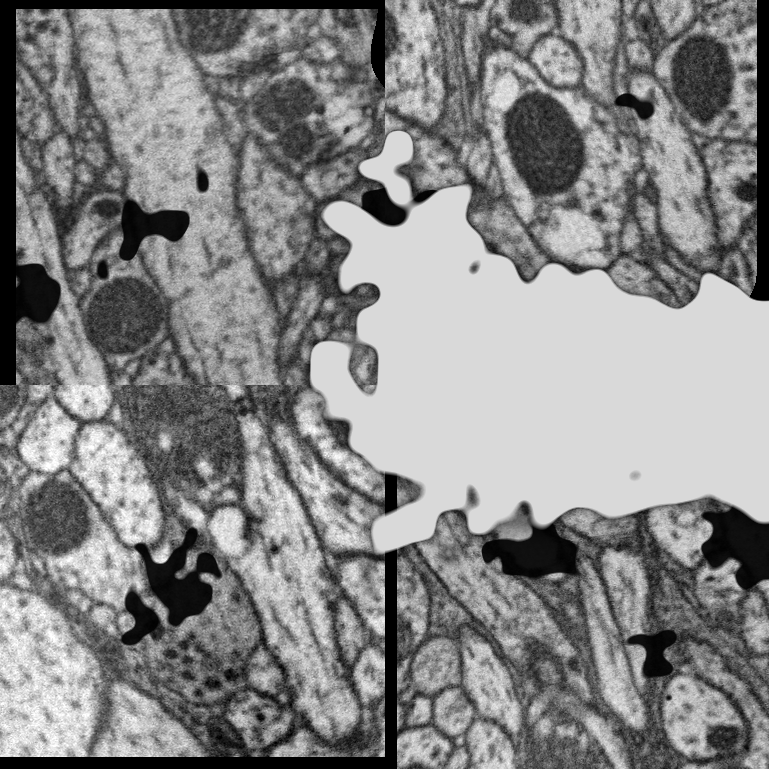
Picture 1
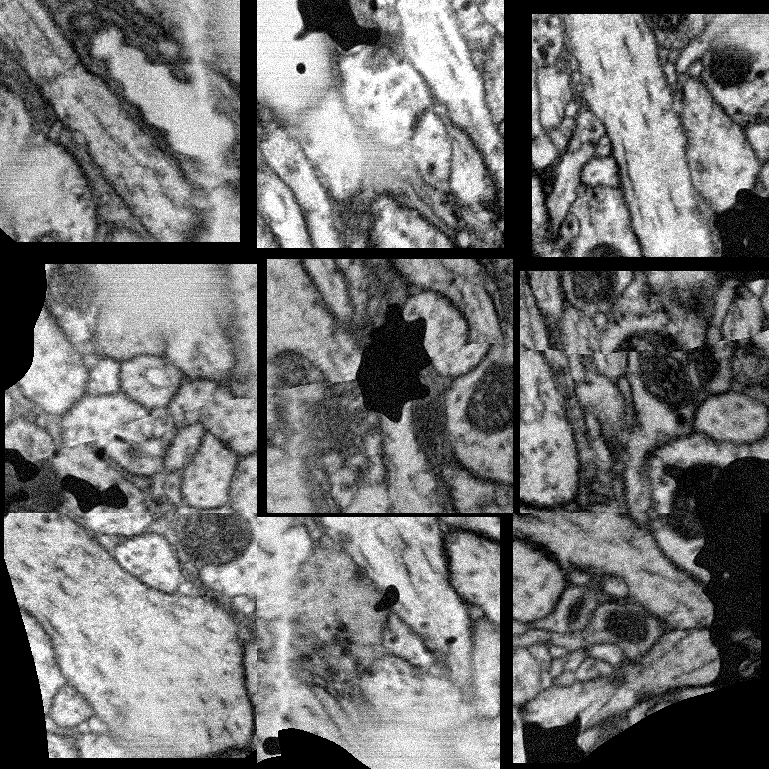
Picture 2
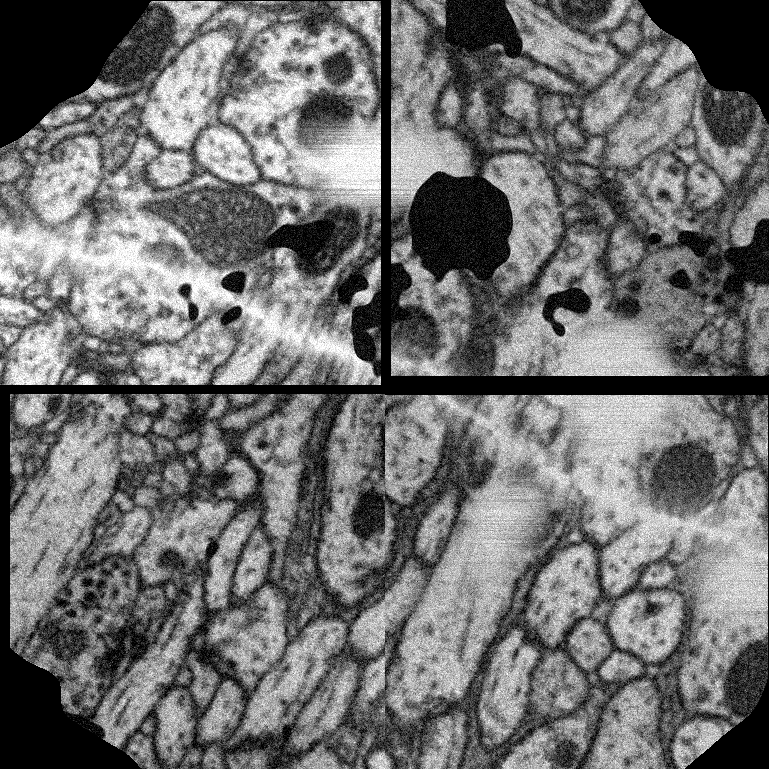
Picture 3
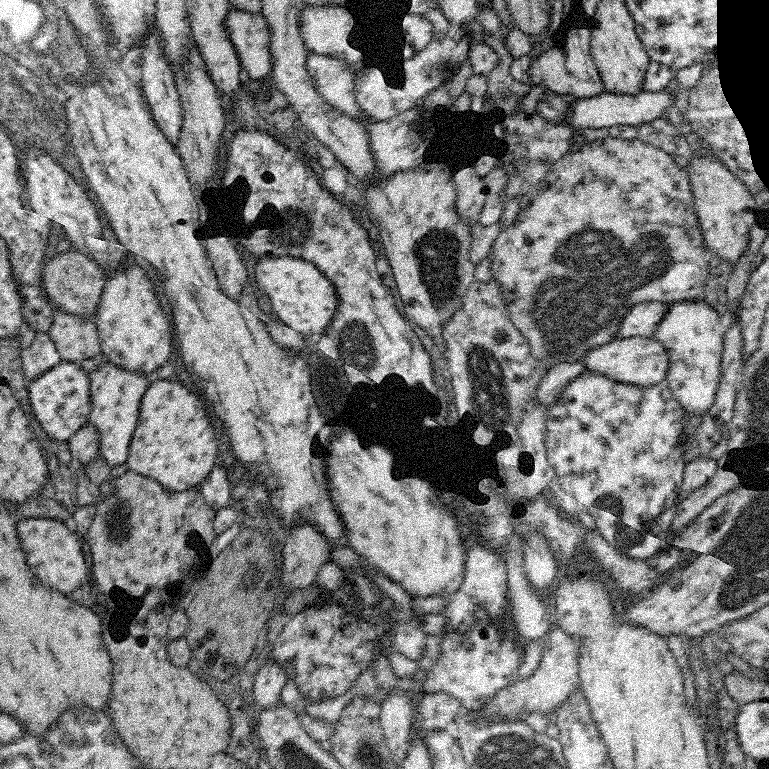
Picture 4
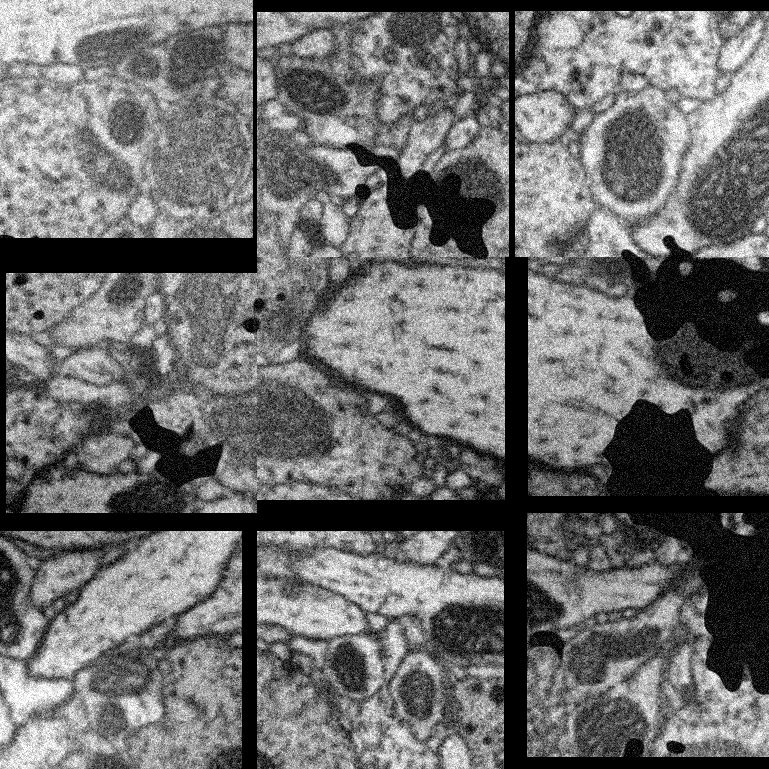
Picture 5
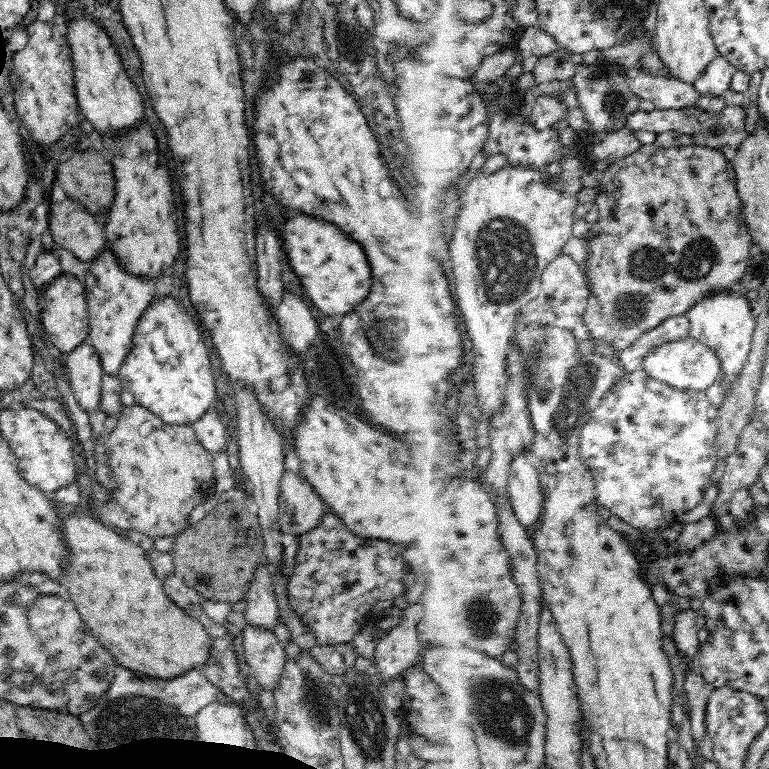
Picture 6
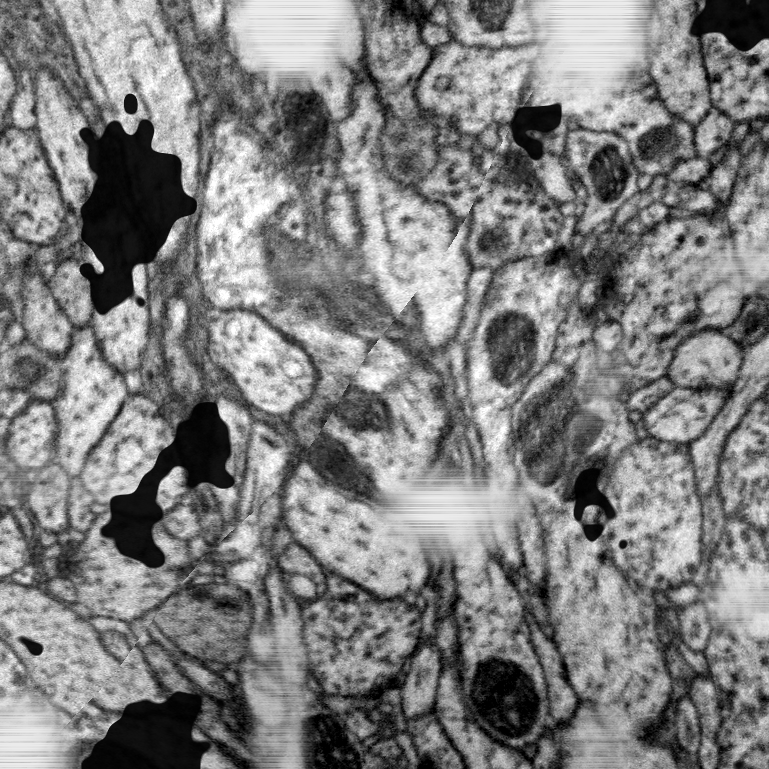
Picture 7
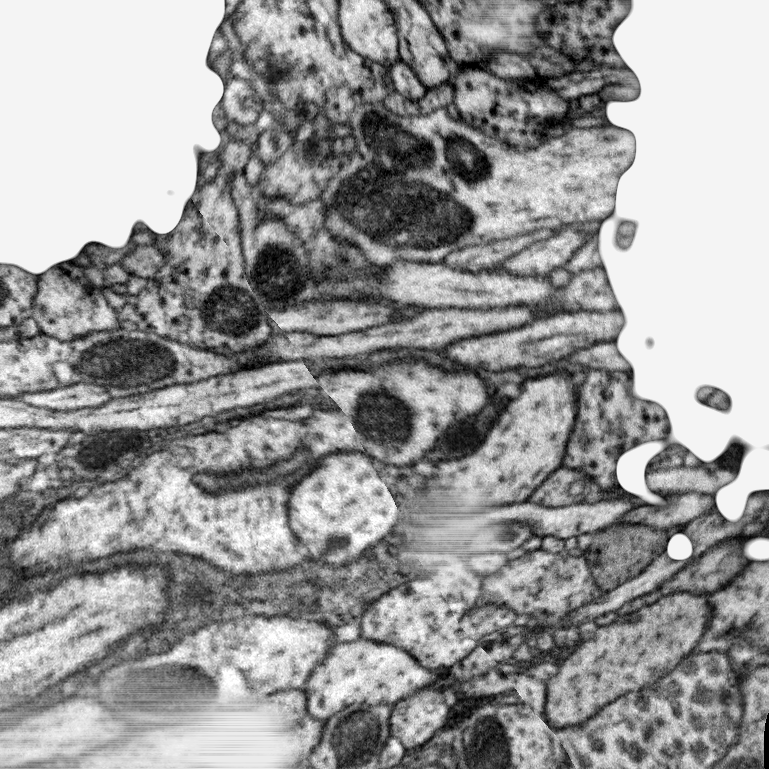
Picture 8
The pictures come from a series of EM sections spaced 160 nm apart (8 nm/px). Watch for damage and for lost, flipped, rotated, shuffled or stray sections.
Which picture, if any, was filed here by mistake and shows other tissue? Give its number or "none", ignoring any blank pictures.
5

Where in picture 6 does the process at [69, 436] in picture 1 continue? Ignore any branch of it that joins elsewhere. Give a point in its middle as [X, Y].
[117, 301]

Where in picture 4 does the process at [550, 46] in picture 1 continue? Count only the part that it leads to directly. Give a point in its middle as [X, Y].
[641, 361]

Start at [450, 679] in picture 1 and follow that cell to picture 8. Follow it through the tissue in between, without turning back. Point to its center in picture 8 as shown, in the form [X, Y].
[284, 710]

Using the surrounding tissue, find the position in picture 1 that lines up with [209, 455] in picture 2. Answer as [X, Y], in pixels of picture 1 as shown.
[56, 407]

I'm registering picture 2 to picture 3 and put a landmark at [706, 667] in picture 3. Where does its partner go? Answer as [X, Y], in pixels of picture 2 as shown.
[36, 450]

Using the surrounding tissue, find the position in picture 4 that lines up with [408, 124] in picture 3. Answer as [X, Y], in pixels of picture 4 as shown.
[553, 536]

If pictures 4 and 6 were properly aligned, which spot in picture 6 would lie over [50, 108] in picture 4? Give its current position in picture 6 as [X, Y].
[123, 35]

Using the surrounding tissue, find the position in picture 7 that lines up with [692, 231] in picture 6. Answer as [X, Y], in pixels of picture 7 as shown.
[682, 298]

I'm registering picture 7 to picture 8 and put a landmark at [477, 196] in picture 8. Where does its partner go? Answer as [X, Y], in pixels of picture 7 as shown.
[570, 476]

